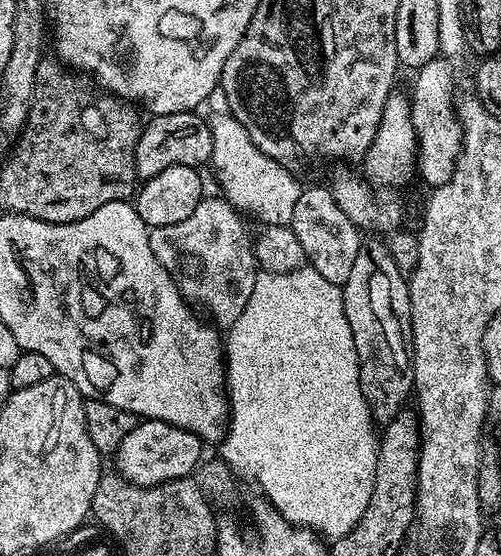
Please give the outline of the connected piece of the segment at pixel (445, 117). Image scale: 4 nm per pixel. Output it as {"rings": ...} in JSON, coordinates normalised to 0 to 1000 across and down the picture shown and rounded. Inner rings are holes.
{"rings":[[[876,104],[854,112],[824,131],[826,153],[814,167],[818,187],[818,218],[832,245],[834,284],[830,309],[856,335],[872,335],[894,327],[914,277],[922,264],[922,219],[910,200],[910,171],[906,173],[906,144],[898,138],[900,110]]]}

